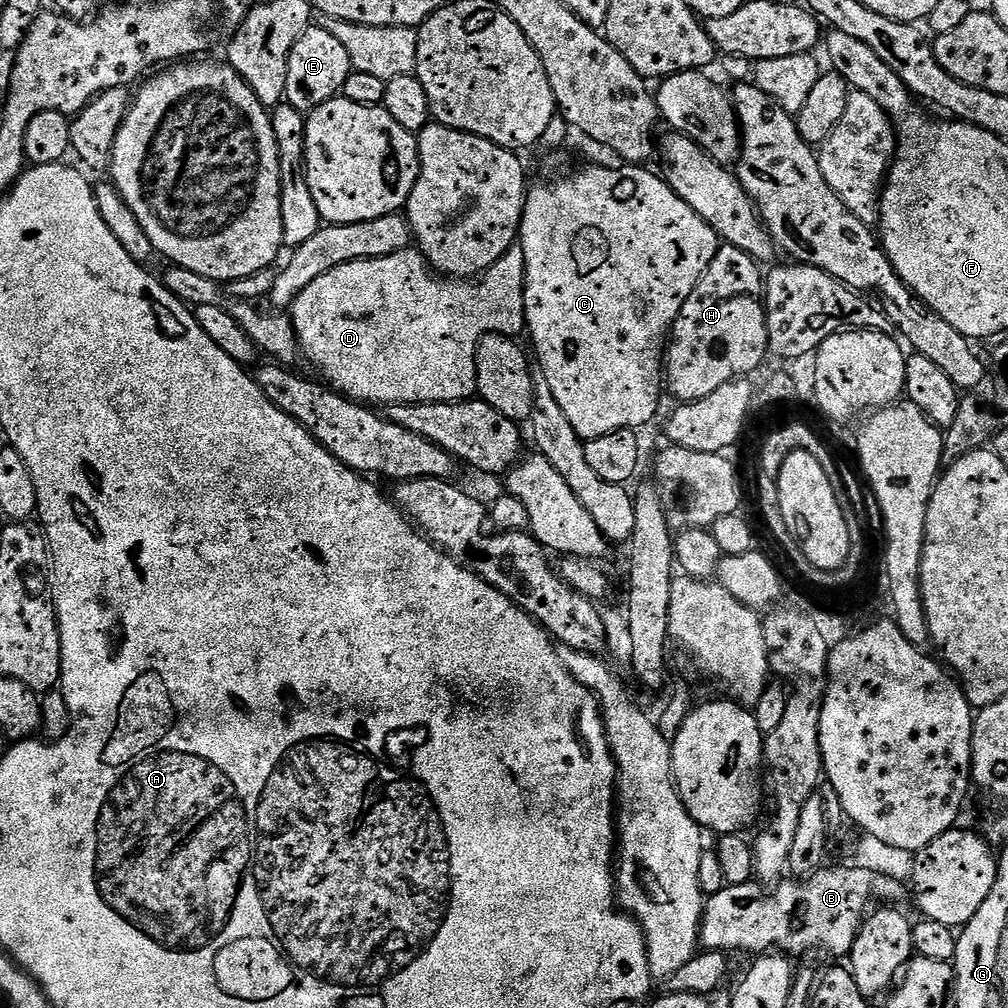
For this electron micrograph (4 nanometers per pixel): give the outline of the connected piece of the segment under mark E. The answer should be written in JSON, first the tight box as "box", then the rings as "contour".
{"box":[284,27,352,113],"contour":[[[310,27],[306,34],[302,34],[302,38],[298,38],[298,42],[294,42],[294,50],[290,50],[284,100],[294,106],[294,110],[310,113],[328,100],[337,99],[341,95],[346,78],[352,72],[350,54],[346,54],[342,42],[338,42],[334,34],[326,34],[322,27]]]}

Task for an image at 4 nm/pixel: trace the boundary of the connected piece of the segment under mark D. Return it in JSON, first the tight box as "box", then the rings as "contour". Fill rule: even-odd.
{"box":[290,242,526,406],"contour":[[[518,242],[479,278],[441,278],[428,267],[424,255],[409,246],[382,258],[343,264],[322,274],[322,278],[314,278],[298,294],[290,315],[303,359],[308,359],[340,395],[372,406],[449,404],[477,395],[476,351],[482,337],[492,332],[513,338],[525,335],[525,278],[526,254],[522,254]]]}

